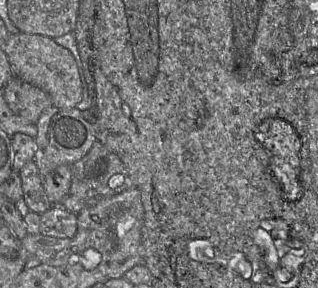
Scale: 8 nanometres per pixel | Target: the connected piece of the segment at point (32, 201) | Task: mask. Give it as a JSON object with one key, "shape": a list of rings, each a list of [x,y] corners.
{"shape":[[[27,162],[18,173],[22,182],[23,199],[29,210],[41,215],[50,209],[53,204],[47,197],[43,179],[35,162]]]}

